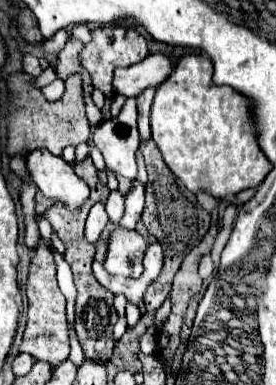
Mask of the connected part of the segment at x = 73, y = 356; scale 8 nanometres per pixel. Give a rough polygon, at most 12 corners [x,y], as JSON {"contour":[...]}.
{"contour":[[70,331],[70,361],[80,365],[84,361],[76,331]]}

